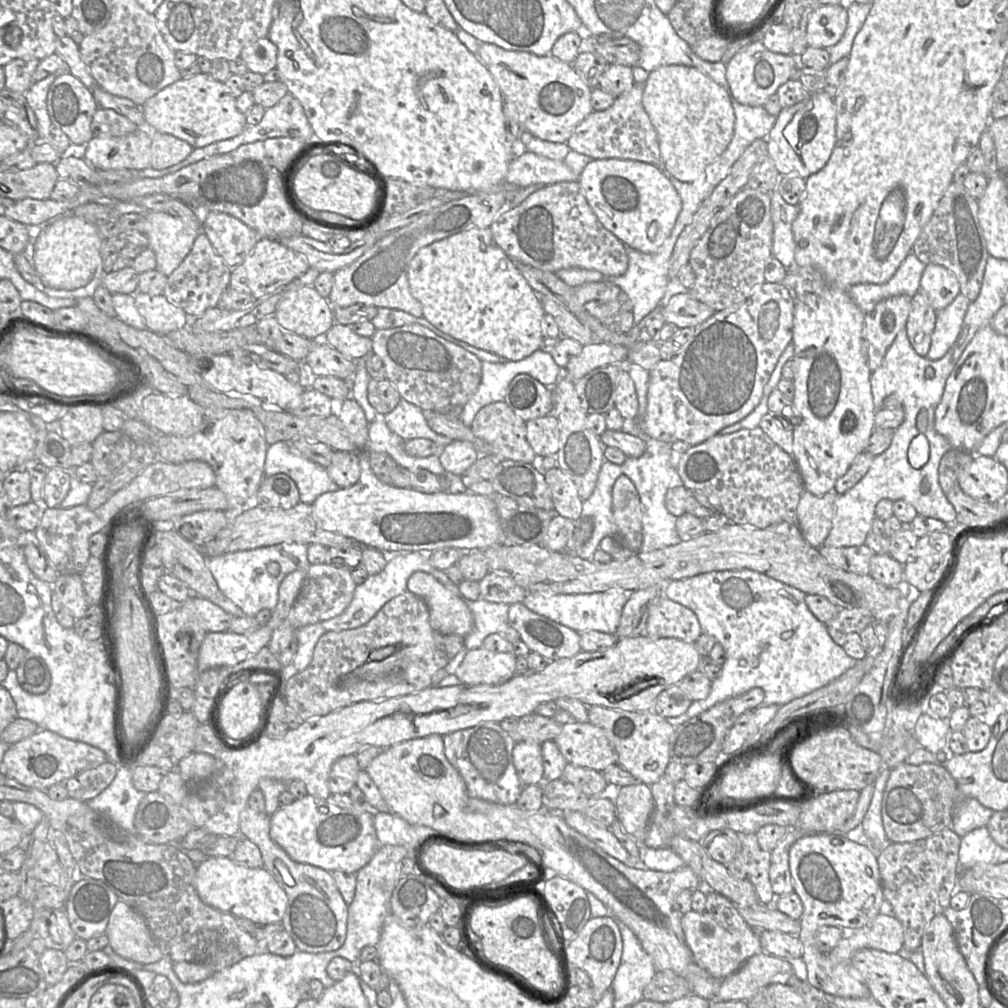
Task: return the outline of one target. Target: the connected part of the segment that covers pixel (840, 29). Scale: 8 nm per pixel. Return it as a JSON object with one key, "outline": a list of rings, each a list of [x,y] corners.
{"outline":[[[839,4],[817,7],[808,16],[806,27],[807,45],[828,48],[842,38],[847,27],[847,8]]]}

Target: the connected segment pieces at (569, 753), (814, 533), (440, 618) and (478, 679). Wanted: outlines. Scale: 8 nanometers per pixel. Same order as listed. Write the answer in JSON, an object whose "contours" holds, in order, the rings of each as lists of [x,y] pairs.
{"contours":[[[[572,720],[563,724],[554,742],[567,763],[576,766],[602,772],[618,761],[618,755],[606,734],[589,721]]],[[[809,491],[801,495],[796,524],[804,540],[814,548],[822,547],[831,531],[837,496],[835,492],[829,492],[818,497]]],[[[422,571],[414,572],[407,581],[407,591],[425,601],[430,625],[437,632],[461,637],[471,632],[474,626],[471,610],[433,575]]],[[[483,647],[468,650],[454,675],[464,685],[498,685],[516,674],[512,652],[493,652]]]]}

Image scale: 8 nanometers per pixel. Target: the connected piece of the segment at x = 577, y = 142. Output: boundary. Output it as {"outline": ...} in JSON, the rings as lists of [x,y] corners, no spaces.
{"outline":[[[635,82],[629,91],[615,98],[613,104],[608,109],[603,111],[592,111],[575,128],[573,134],[566,142],[570,150],[588,156],[592,160],[623,159],[662,166],[657,133],[642,105],[643,91],[644,84]]]}

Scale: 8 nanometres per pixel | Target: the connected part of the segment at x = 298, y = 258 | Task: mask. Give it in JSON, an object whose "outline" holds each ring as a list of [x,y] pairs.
{"outline":[[[261,238],[245,260],[231,270],[229,286],[251,294],[255,299],[264,298],[302,276],[310,268],[305,256],[285,245],[278,239]]]}

